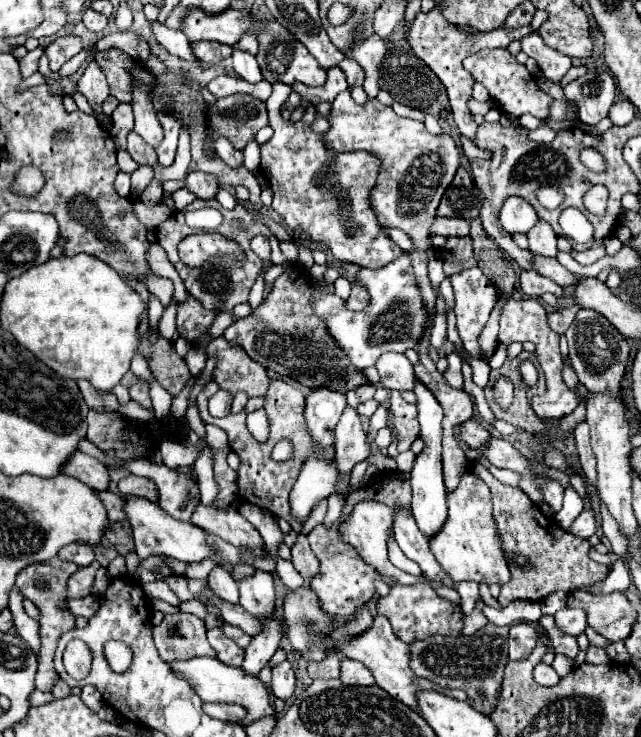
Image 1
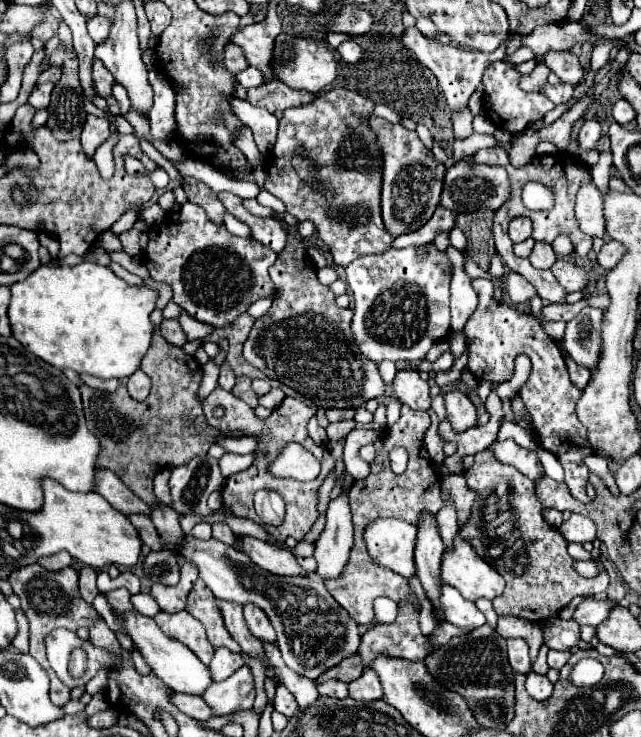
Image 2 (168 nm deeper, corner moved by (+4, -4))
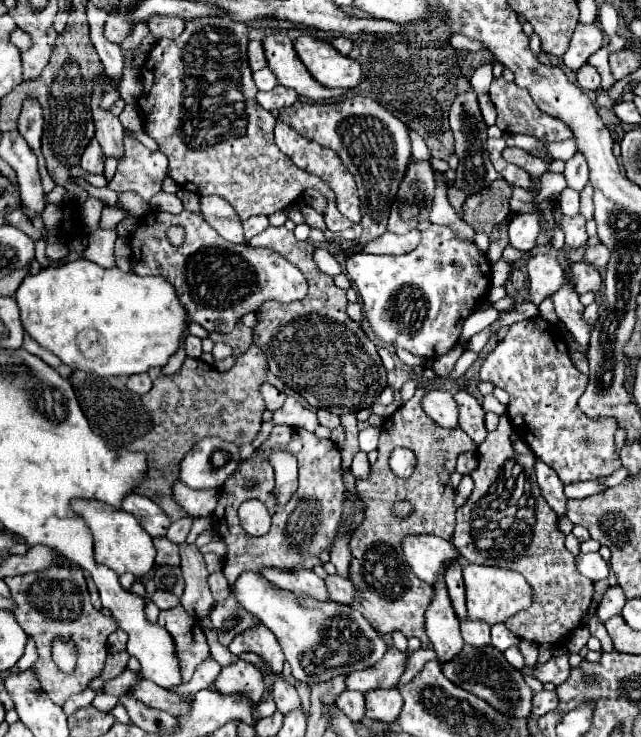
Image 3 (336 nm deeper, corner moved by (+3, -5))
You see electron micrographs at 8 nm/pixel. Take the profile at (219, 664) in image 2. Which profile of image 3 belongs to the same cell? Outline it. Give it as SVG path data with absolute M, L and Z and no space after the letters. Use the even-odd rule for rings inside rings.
M237 661L231 667L223 667L215 683L223 695L247 695L249 705L253 709L253 719L259 721L255 709L265 693L265 683L263 683L263 675L253 665L245 661Z

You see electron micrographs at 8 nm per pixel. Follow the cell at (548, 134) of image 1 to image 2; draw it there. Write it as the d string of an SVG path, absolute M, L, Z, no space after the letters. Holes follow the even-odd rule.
M474 132L466 140L454 140L454 158L460 160L460 156L464 156L464 152L474 152L480 148L490 148L490 146L500 146L500 142L494 136Z

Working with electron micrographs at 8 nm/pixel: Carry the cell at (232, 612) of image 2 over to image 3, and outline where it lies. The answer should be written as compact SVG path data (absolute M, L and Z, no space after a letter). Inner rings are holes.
M277 675L277 681L273 685L273 699L277 703L279 713L283 713L283 715L287 715L287 713L291 713L295 709L303 711L303 705L301 705L297 689L293 685L289 685L287 681L283 681L279 675Z

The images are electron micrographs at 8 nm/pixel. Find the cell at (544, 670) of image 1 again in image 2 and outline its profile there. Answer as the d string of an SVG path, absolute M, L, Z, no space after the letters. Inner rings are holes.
M530 672L528 676L526 676L526 690L528 690L528 694L532 696L532 698L536 698L536 700L546 700L550 694L552 694L552 682L546 678L546 676L542 676L542 674L536 674L536 672Z

